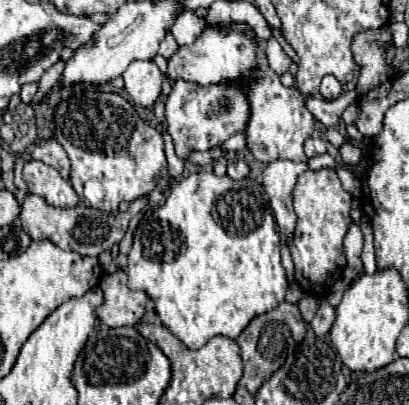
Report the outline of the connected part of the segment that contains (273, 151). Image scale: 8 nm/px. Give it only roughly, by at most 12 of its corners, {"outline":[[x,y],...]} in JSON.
{"outline":[[236,24],[202,30],[170,78],[238,82],[258,162],[308,162],[314,116]]}

